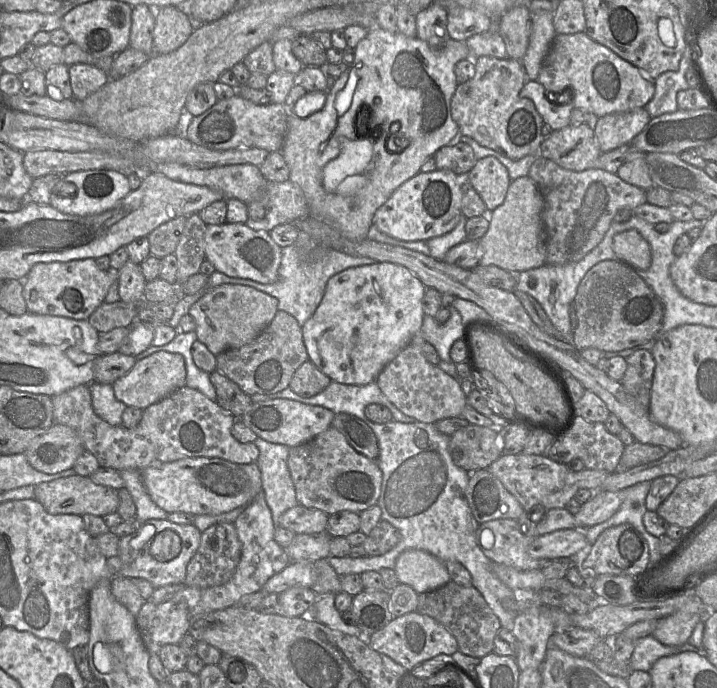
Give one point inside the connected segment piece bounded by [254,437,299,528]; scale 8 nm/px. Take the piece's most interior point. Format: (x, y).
(277, 486)

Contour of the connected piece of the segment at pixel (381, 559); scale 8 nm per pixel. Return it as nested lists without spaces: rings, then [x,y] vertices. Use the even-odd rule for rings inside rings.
[[[332,381],[326,389],[324,389],[322,392],[319,394],[312,396],[310,398],[304,398],[302,397],[301,403],[308,404],[308,405],[316,405],[316,406],[322,406],[325,407],[335,414],[338,413],[347,413],[354,415],[361,420],[363,420],[375,433],[377,439],[378,439],[378,444],[379,444],[379,456],[377,458],[377,464],[382,471],[382,484],[381,484],[381,492],[380,492],[380,497],[378,499],[378,506],[381,508],[381,519],[389,522],[392,526],[394,526],[399,533],[401,534],[401,540],[396,544],[394,548],[392,548],[390,551],[387,553],[380,555],[380,556],[365,556],[361,558],[351,558],[349,556],[339,558],[339,557],[329,557],[328,561],[329,564],[332,566],[332,568],[335,570],[335,572],[339,576],[344,576],[347,574],[362,574],[363,572],[366,571],[379,571],[381,569],[394,569],[396,565],[396,559],[397,557],[405,550],[407,549],[418,549],[418,550],[423,550],[426,551],[436,558],[438,558],[442,562],[447,562],[447,561],[457,561],[461,563],[471,574],[471,584],[481,593],[481,595],[484,597],[494,614],[498,617],[500,625],[502,628],[505,628],[509,631],[512,630],[514,626],[514,619],[518,613],[516,613],[514,610],[516,609],[516,601],[517,601],[517,593],[514,592],[512,589],[510,589],[508,586],[506,586],[497,576],[494,575],[494,573],[491,571],[491,564],[492,561],[486,557],[481,549],[477,546],[475,542],[475,533],[476,530],[479,526],[479,523],[476,521],[474,518],[471,509],[468,505],[466,496],[465,496],[465,490],[467,488],[468,482],[469,482],[469,476],[472,472],[468,472],[460,467],[458,467],[452,460],[451,455],[448,450],[448,445],[449,445],[449,440],[450,436],[441,433],[438,431],[434,423],[424,423],[424,422],[419,422],[413,417],[405,417],[399,412],[394,412],[393,420],[388,422],[388,423],[375,423],[371,421],[365,414],[365,408],[372,403],[376,404],[381,404],[381,405],[387,405],[388,409],[391,408],[390,406],[395,406],[393,403],[391,403],[388,398],[383,394],[379,386],[377,385],[376,381],[370,382],[366,385],[359,386],[359,385],[350,385],[350,384],[341,384],[338,382]]]

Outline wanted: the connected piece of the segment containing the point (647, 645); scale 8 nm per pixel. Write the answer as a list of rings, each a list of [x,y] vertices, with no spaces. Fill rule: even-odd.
[[[649,635],[635,641],[634,651],[630,659],[630,667],[632,670],[649,672],[659,658],[685,651],[698,652],[698,649],[688,643],[680,646],[664,645],[652,635]]]

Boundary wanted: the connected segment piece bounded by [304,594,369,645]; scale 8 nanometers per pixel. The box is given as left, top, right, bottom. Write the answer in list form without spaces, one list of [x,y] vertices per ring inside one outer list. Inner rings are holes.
[[[336,594],[318,595],[313,607],[307,611],[307,614],[309,614],[304,618],[314,619],[333,630],[355,636],[369,645],[368,637],[363,636],[356,625],[348,625],[341,619],[340,612],[334,604],[335,595]]]

